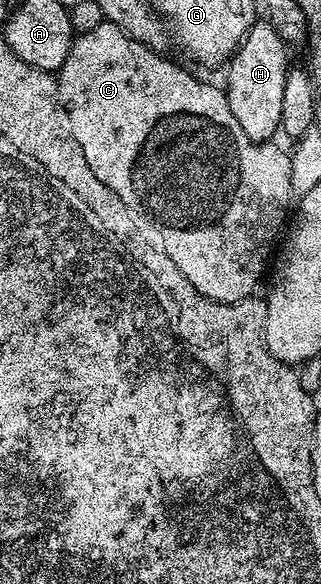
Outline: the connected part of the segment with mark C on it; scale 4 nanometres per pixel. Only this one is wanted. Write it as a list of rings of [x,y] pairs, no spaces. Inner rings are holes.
[[[105,21],[102,25],[98,25],[98,29],[90,29],[90,33],[82,33],[73,38],[70,53],[66,53],[66,61],[62,61],[59,71],[55,72],[56,101],[60,104],[68,130],[71,131],[74,141],[78,141],[82,149],[82,157],[86,157],[86,165],[90,165],[94,177],[98,177],[98,181],[102,181],[106,189],[118,193],[120,200],[129,209],[137,211],[139,215],[145,215],[152,222],[161,247],[166,249],[170,261],[174,261],[174,265],[182,269],[186,281],[190,281],[190,285],[194,285],[194,289],[198,289],[198,293],[202,293],[202,297],[210,301],[237,303],[249,298],[255,292],[252,290],[255,289],[256,282],[263,277],[264,270],[266,270],[265,275],[269,270],[268,258],[270,260],[273,258],[274,248],[285,230],[286,220],[294,203],[290,181],[292,156],[287,150],[284,152],[276,141],[253,143],[250,137],[246,137],[242,125],[238,125],[234,113],[230,113],[230,101],[221,88],[219,91],[214,84],[195,79],[186,68],[179,67],[178,64],[164,58],[168,57],[161,52],[151,51],[146,45],[122,33],[118,25]]]

